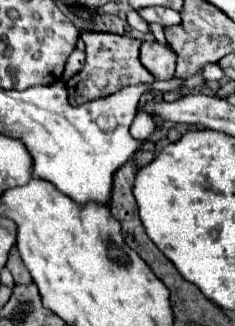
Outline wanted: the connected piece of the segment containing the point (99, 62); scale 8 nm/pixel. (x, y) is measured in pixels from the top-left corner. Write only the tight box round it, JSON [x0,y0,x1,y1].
[66,30,154,106]

